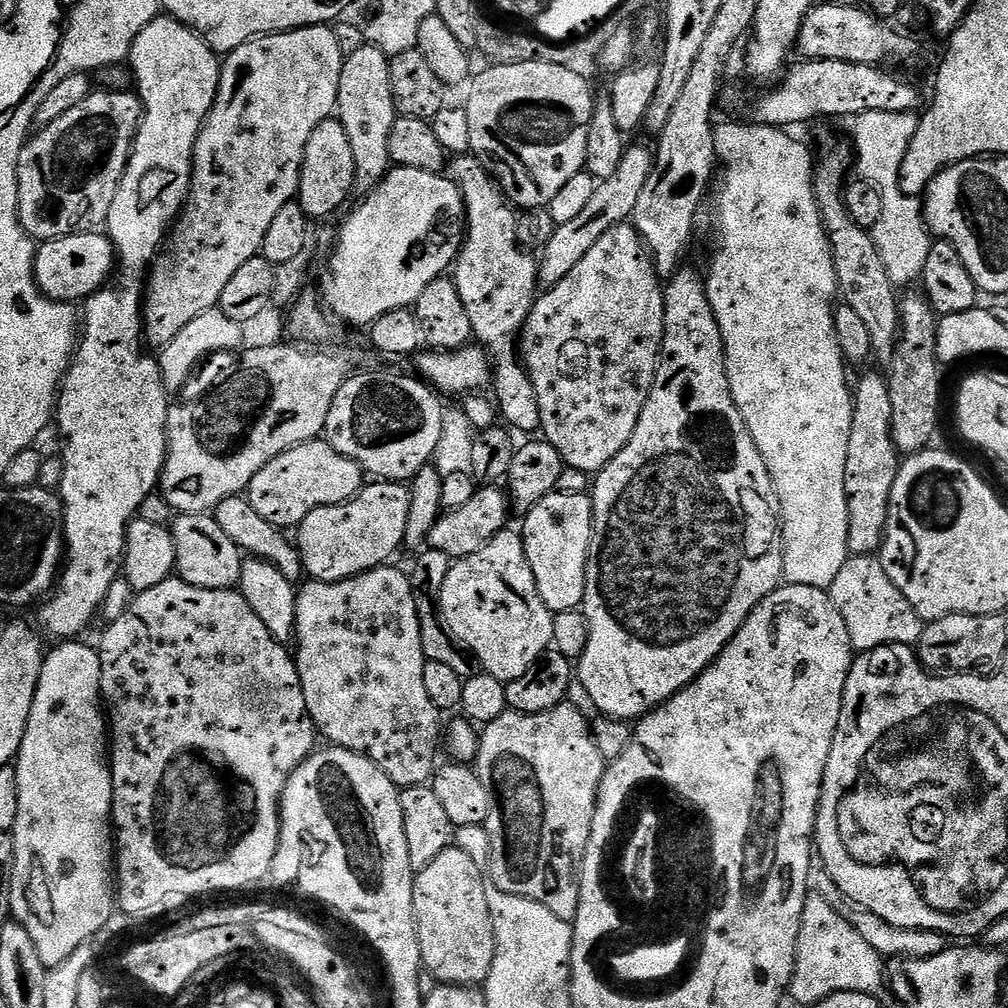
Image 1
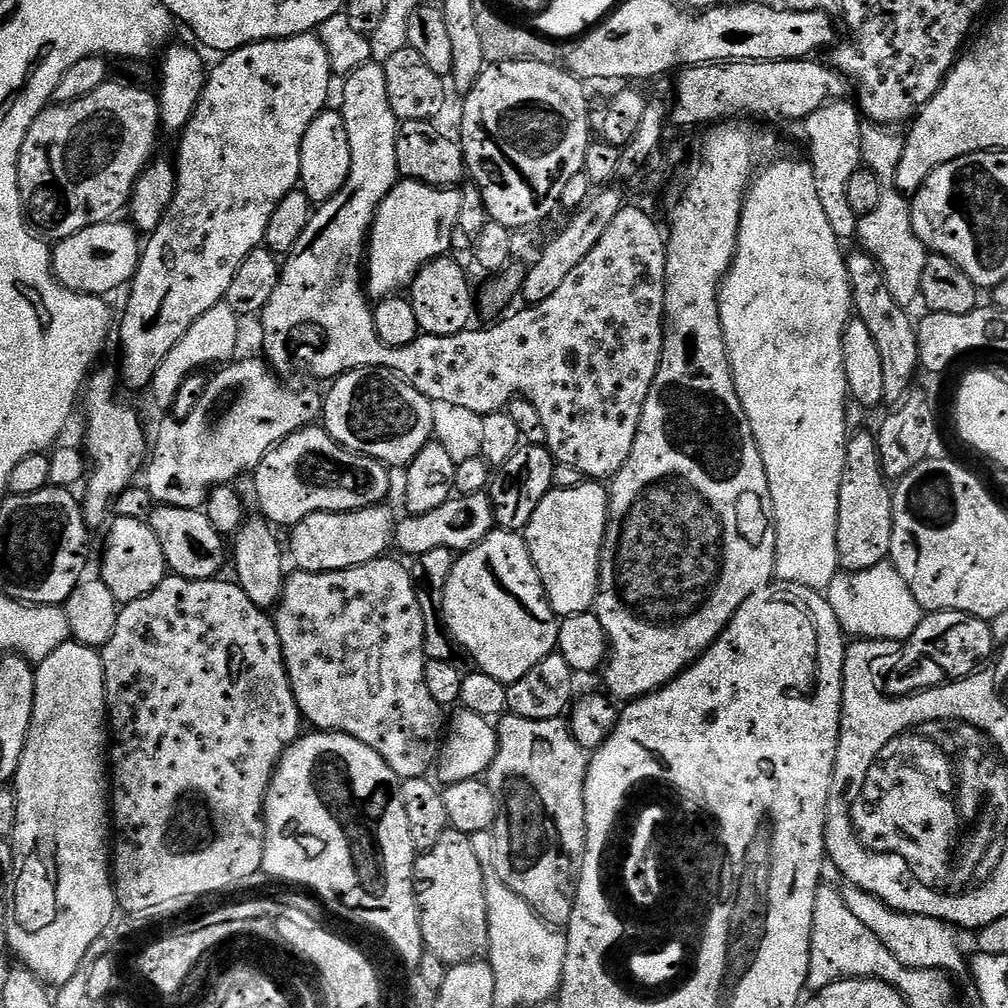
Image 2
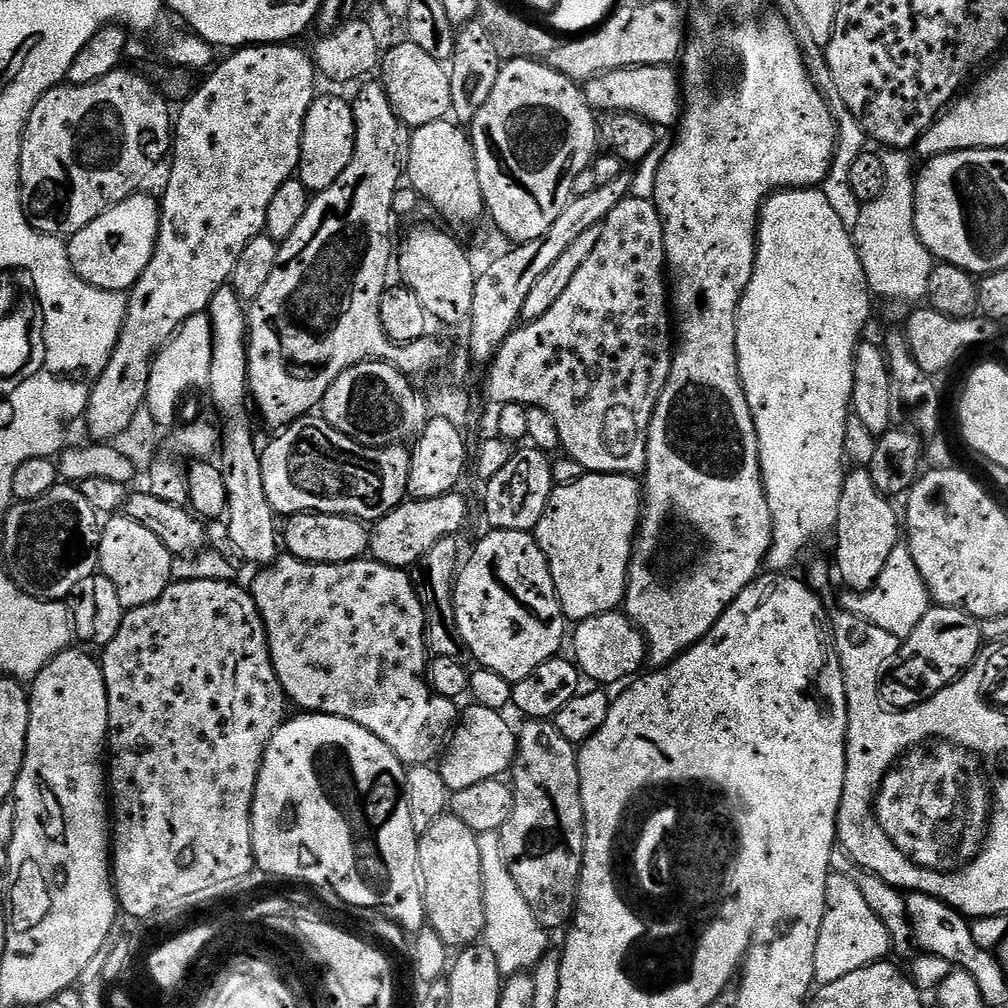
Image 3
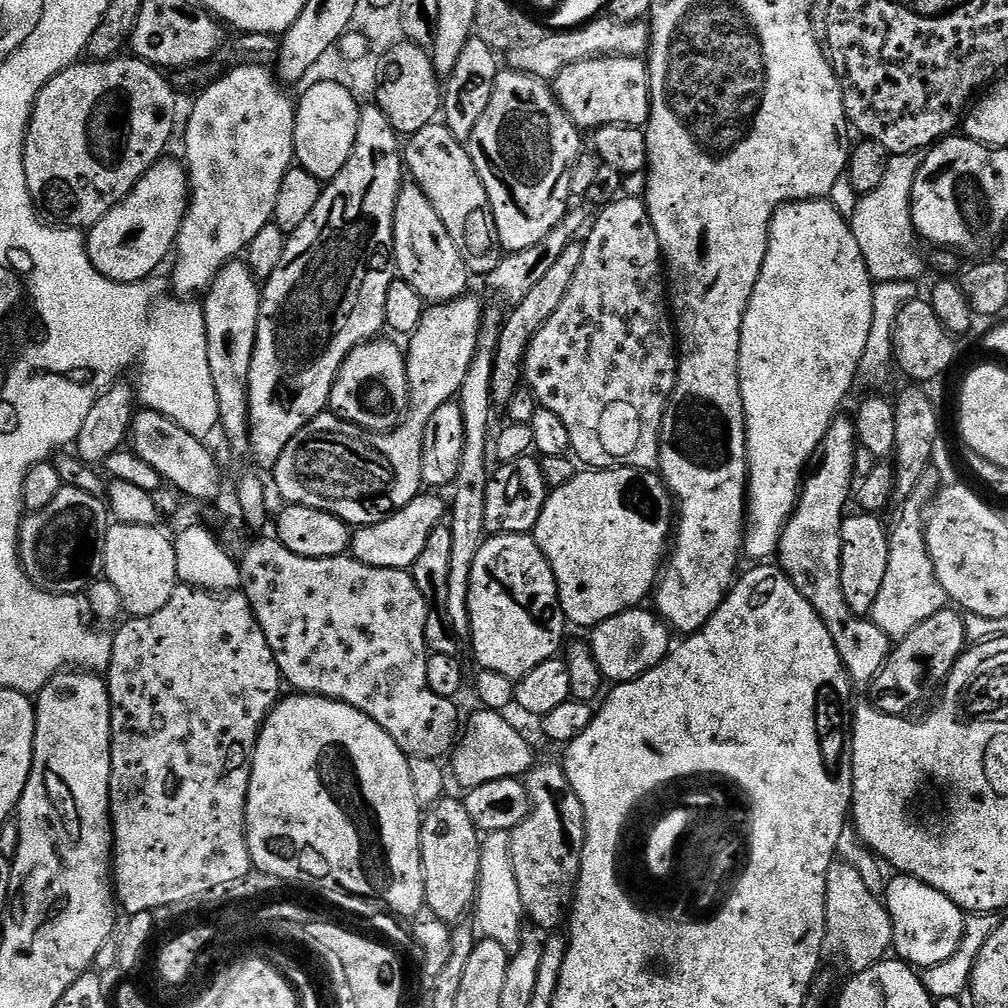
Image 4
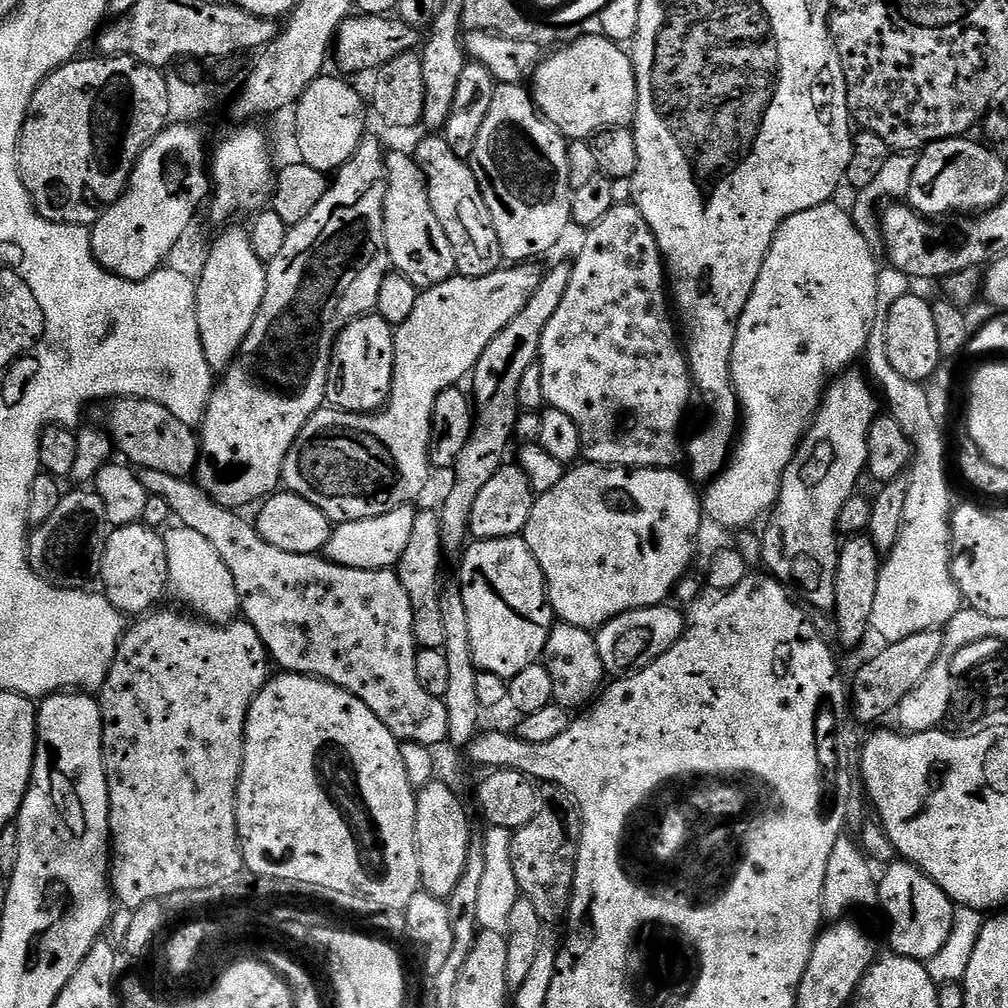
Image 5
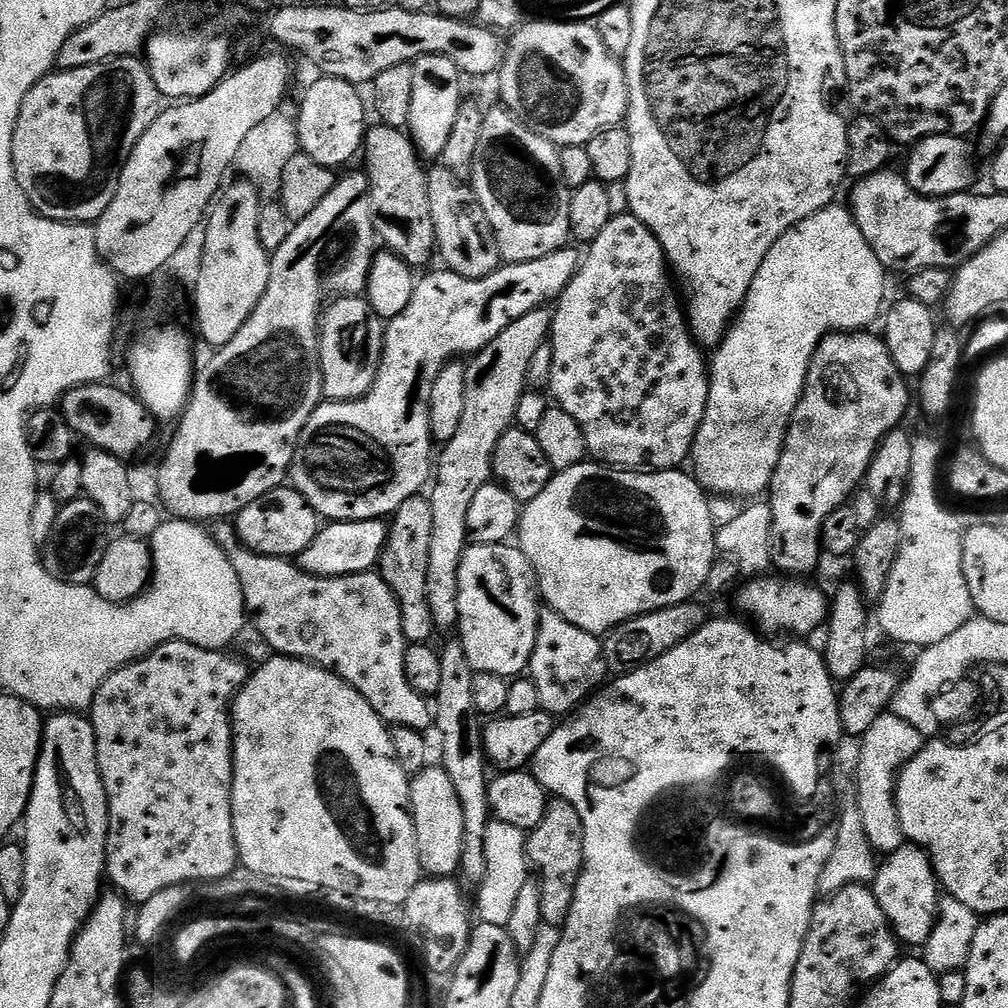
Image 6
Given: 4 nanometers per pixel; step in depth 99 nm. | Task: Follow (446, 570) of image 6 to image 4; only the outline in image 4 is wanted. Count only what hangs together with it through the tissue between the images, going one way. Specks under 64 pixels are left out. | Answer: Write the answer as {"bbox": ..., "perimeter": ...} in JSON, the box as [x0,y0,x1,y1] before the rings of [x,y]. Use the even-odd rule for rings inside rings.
{"bbox":[492,242,584,394],"perimeter":[[[573,242],[562,250],[562,255],[558,257],[558,262],[550,266],[550,270],[542,279],[532,287],[530,294],[522,298],[505,315],[504,325],[500,327],[500,337],[496,346],[496,357],[492,366],[492,390],[493,393],[508,392],[512,394],[521,387],[522,365],[524,356],[528,352],[528,347],[532,337],[538,334],[538,330],[546,322],[550,322],[550,314],[562,306],[562,298],[566,298],[566,290],[570,290],[570,282],[574,282],[574,274],[578,274],[578,266],[582,262],[584,245],[580,242]]]}

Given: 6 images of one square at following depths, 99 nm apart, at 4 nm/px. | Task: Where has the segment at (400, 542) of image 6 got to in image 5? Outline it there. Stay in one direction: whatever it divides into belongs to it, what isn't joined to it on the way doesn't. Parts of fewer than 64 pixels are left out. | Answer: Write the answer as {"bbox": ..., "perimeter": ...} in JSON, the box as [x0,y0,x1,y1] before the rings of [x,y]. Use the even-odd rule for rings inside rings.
{"bbox":[398,511,446,649],"perimeter":[[[417,511],[416,521],[414,522],[414,534],[410,536],[410,546],[406,546],[406,554],[402,554],[398,565],[398,575],[402,586],[406,586],[412,593],[412,609],[414,610],[414,632],[416,634],[416,643],[420,648],[438,648],[443,649],[446,642],[446,625],[442,618],[442,602],[440,601],[441,593],[435,592],[434,589],[440,584],[440,563],[446,559],[444,551],[444,535],[440,525],[439,511],[423,512]]]}

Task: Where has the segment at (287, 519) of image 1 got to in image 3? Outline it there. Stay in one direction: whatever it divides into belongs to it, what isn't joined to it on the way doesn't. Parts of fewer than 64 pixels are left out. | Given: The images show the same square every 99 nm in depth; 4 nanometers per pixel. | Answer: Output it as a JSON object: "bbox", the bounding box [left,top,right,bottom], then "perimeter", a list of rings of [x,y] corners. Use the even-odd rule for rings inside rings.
{"bbox":[260,414,412,522],"perimeter":[[[316,414],[303,416],[302,419],[294,421],[287,425],[276,437],[268,444],[268,449],[260,452],[260,461],[262,462],[262,486],[266,490],[266,498],[270,498],[272,511],[281,517],[298,516],[302,512],[325,512],[331,516],[350,516],[353,520],[361,522],[375,522],[381,520],[386,514],[390,514],[399,504],[403,504],[408,496],[408,479],[410,478],[410,466],[412,465],[412,453],[407,447],[397,446],[394,448],[367,448],[358,442],[351,440],[346,434],[334,430]]]}

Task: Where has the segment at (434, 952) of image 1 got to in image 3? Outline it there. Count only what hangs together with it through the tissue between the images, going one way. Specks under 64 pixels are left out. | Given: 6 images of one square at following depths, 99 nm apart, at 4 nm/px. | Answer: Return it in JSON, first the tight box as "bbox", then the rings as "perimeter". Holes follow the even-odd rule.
{"bbox":[418,814,484,950],"perimeter":[[[445,814],[430,830],[419,833],[418,839],[418,875],[427,927],[449,950],[475,945],[484,935],[484,883],[478,834],[457,816]]]}

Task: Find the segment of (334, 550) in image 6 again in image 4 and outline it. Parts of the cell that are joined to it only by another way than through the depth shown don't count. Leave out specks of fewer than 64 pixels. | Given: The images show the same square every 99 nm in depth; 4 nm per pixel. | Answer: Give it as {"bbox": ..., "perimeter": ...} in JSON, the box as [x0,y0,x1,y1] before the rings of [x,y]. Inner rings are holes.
{"bbox":[350,494,445,569],"perimeter":[[[421,494],[415,496],[402,510],[398,510],[382,522],[357,527],[350,536],[350,555],[366,566],[411,569],[418,554],[422,554],[422,546],[426,546],[426,538],[434,529],[445,523],[445,501],[443,504],[436,496],[439,495]]]}

